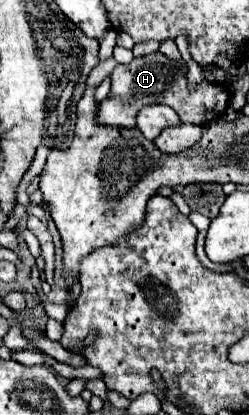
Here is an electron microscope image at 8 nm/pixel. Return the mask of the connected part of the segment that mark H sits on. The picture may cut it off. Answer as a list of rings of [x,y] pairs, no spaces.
[[[153,52],[141,58],[133,58],[131,64],[117,64],[111,74],[111,94],[99,104],[99,120],[105,124],[117,126],[135,126],[135,116],[141,106],[147,104],[167,104],[171,106],[181,122],[207,124],[213,118],[221,116],[229,106],[229,90],[223,84],[211,84],[207,80],[199,82],[195,88],[189,88],[187,68],[181,62],[171,62],[161,52]]]

